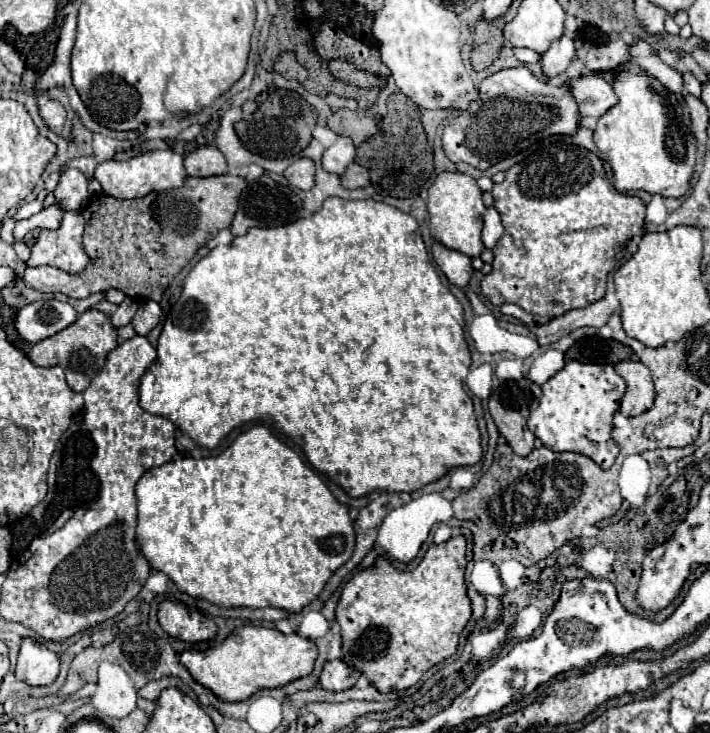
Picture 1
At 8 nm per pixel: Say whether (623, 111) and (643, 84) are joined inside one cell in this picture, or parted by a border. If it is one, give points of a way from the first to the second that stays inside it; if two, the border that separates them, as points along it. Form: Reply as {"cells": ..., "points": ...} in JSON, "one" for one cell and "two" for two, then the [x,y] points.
{"cells":"one","points":[[631,93]]}

